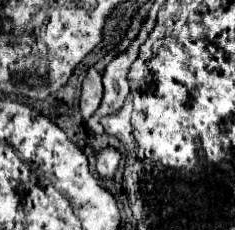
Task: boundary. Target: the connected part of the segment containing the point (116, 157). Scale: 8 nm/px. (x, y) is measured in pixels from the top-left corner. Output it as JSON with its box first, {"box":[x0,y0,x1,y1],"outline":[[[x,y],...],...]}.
{"box":[97,148,121,178],"outline":[[[103,148],[97,154],[97,172],[103,178],[111,178],[119,166],[119,160],[121,160],[121,154],[115,148]]]}

